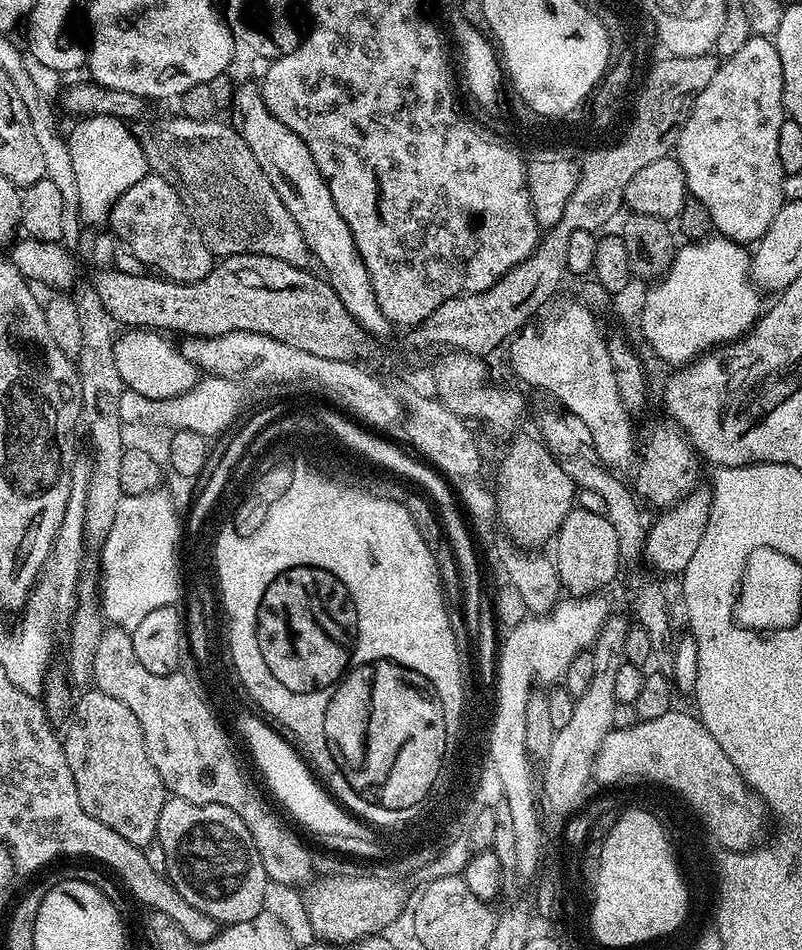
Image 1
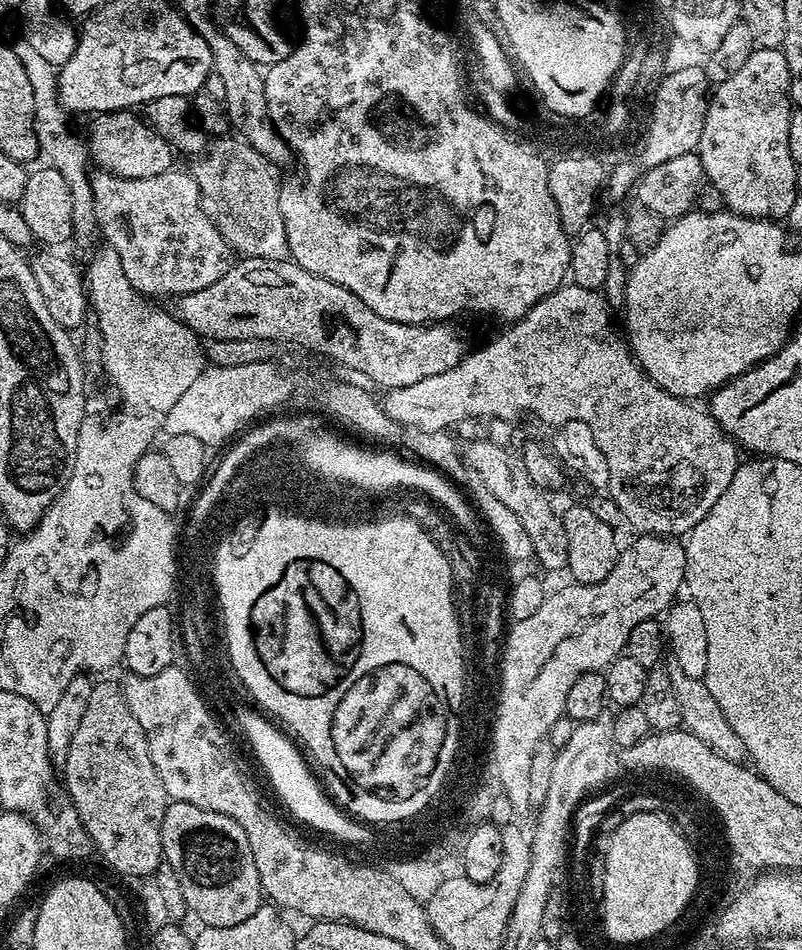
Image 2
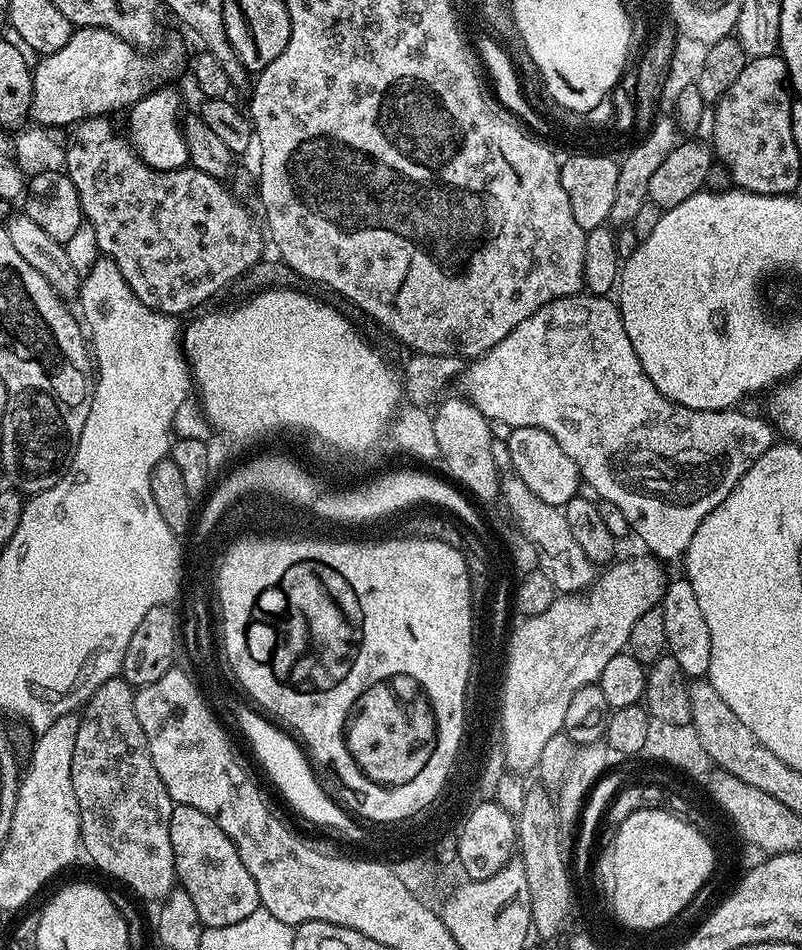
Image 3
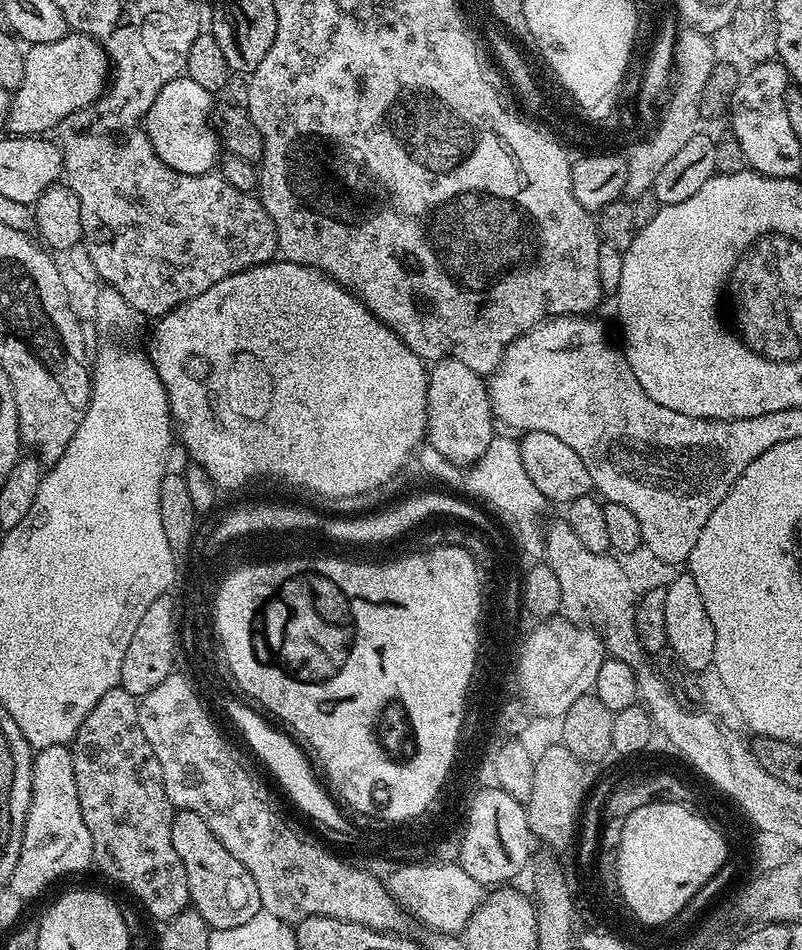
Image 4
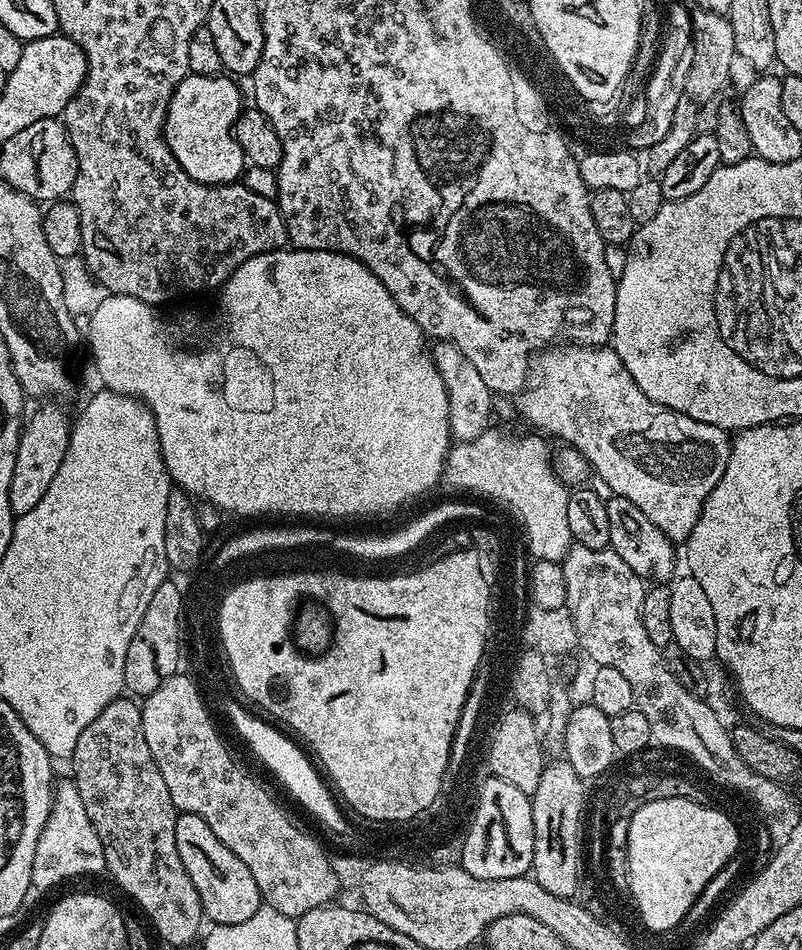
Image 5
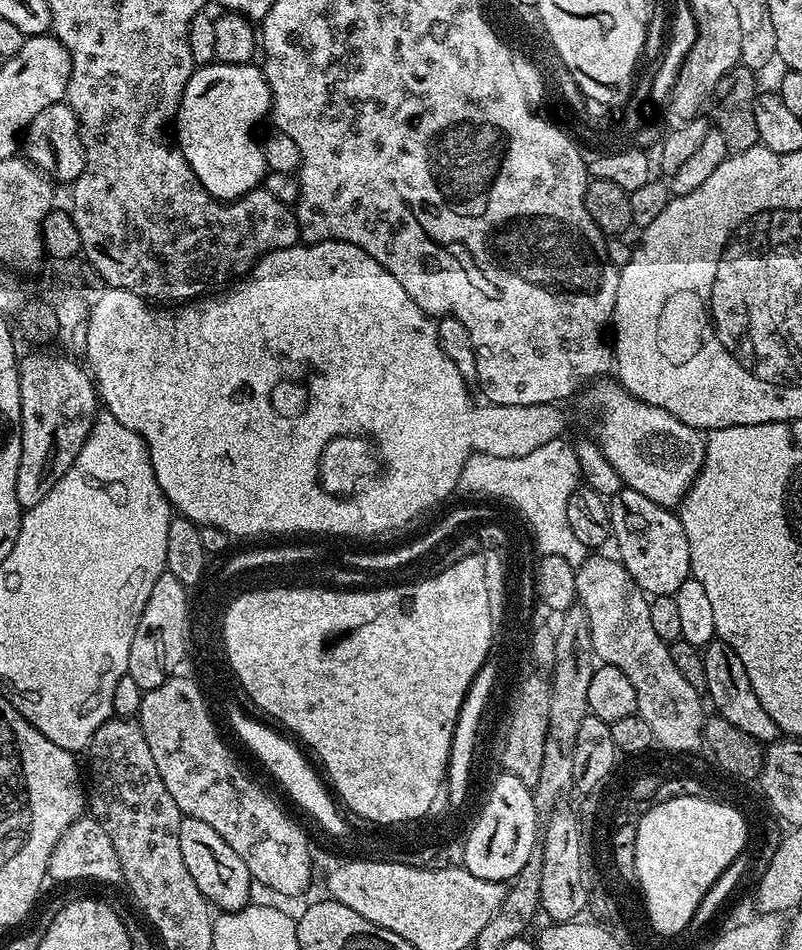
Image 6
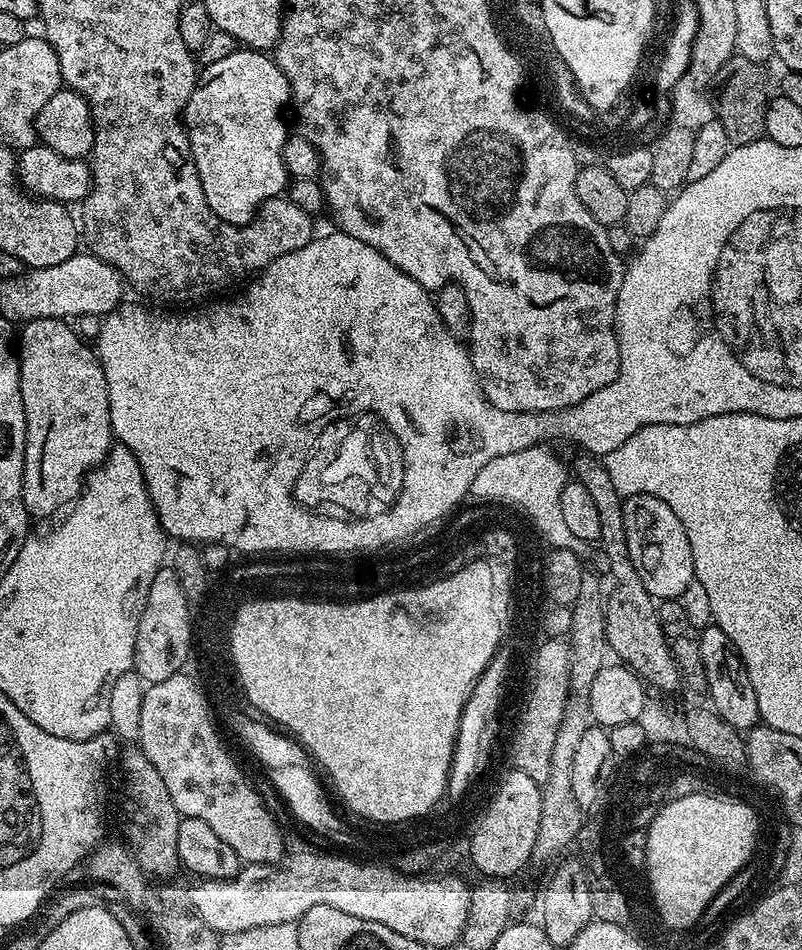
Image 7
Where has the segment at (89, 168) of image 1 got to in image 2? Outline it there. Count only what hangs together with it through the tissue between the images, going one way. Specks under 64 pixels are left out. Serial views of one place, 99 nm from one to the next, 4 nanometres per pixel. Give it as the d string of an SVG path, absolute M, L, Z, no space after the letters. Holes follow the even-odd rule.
M135 111L105 112L92 128L92 137L86 140L91 159L103 171L112 172L124 180L154 178L163 172L173 171L174 149Z

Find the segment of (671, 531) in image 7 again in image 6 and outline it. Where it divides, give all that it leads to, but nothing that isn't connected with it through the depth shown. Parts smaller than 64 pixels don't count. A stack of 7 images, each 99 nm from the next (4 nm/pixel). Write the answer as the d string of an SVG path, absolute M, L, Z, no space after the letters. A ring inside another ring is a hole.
M621 487L608 500L612 540L620 553L618 559L634 578L636 585L649 597L675 596L678 586L690 579L690 542L679 515L658 502L650 502L646 494Z

